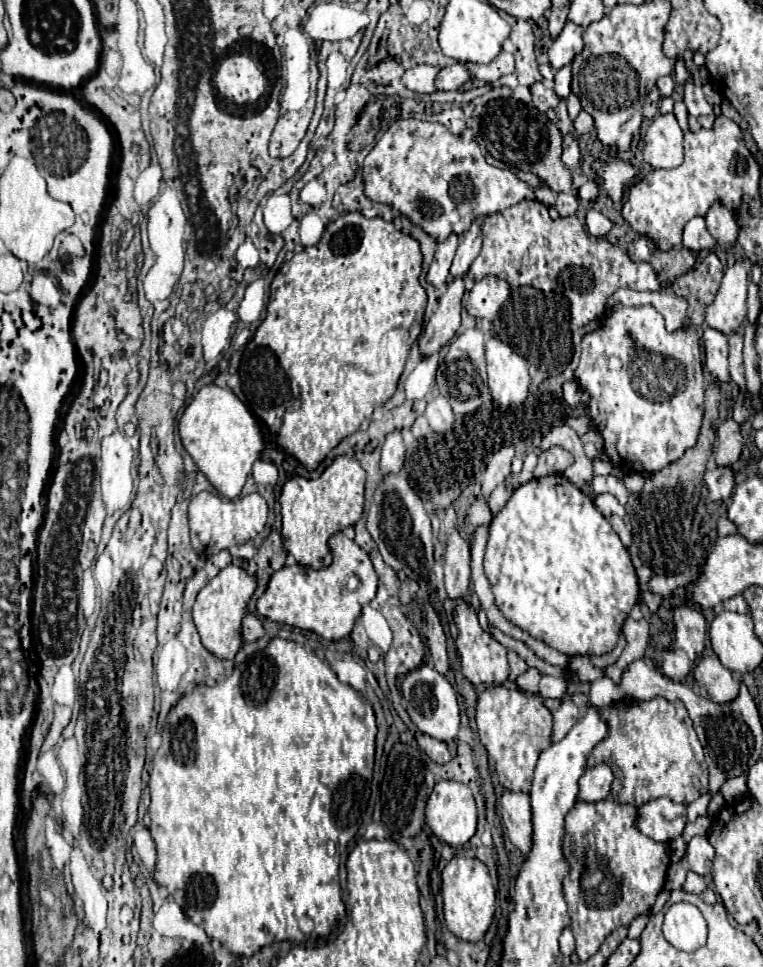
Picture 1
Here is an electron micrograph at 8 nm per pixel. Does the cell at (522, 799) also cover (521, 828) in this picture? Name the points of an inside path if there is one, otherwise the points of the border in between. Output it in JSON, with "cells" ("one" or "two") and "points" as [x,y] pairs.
{"cells":"one","points":[[521,814]]}

